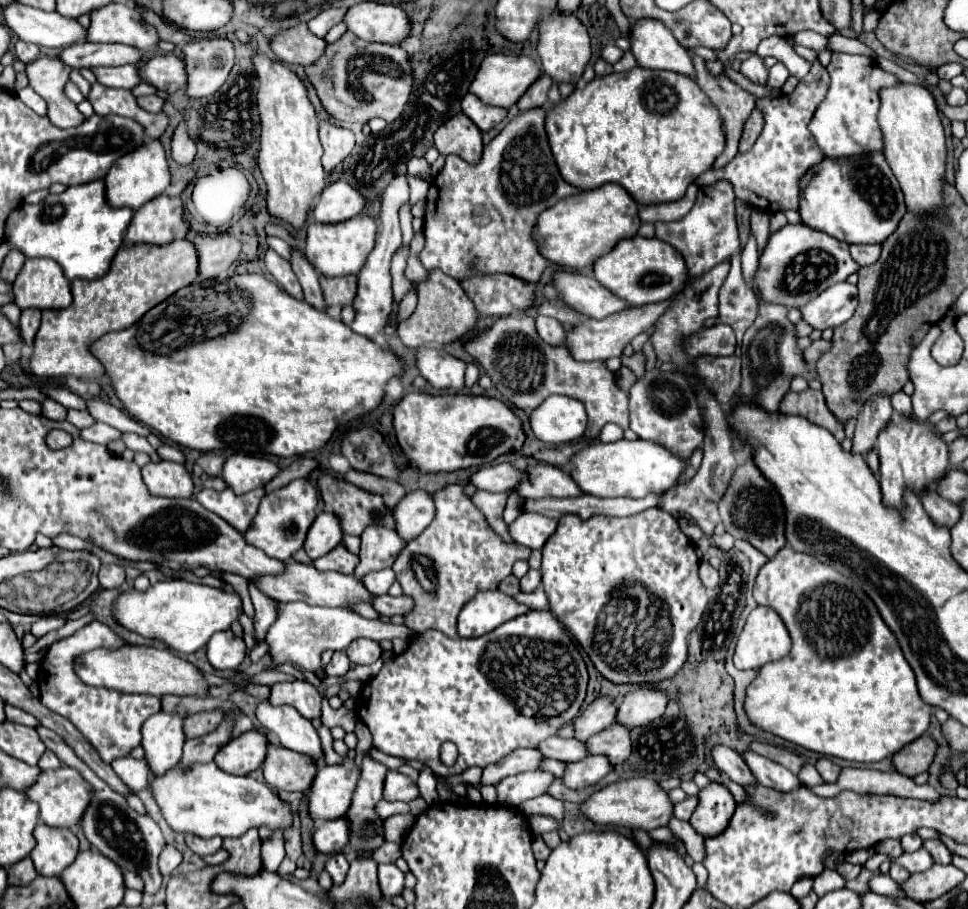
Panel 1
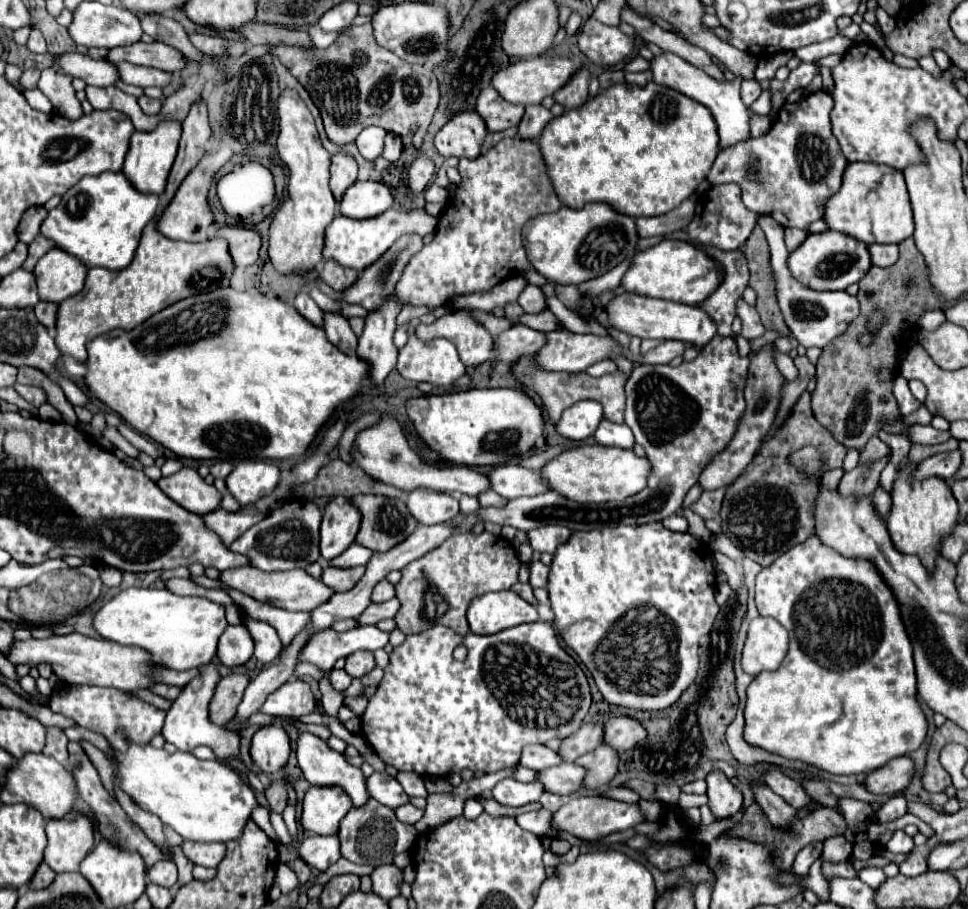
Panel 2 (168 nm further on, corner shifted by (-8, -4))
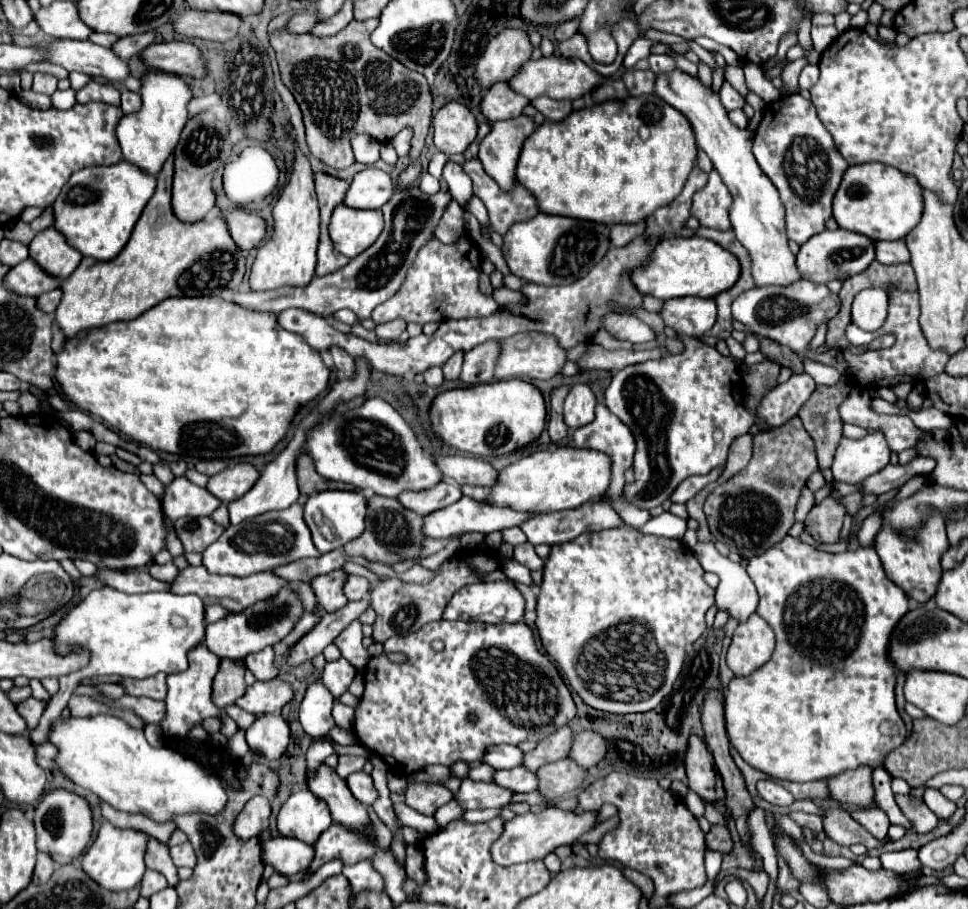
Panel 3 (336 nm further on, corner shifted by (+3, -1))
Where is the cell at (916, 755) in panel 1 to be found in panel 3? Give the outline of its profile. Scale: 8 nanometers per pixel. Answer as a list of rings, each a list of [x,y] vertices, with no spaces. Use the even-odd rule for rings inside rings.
[[[857,767],[853,771],[843,771],[827,779],[829,795],[837,803],[851,803],[857,807],[869,807],[873,803],[871,767]]]

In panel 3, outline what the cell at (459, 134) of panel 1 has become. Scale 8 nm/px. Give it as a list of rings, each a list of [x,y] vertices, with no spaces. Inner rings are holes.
[[[451,101],[443,105],[433,117],[435,147],[447,155],[463,153],[477,135],[475,115],[461,103]]]

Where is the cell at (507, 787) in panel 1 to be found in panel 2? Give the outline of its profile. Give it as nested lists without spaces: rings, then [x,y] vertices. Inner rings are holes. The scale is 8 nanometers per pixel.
[[[514,778],[502,780],[498,782],[498,786],[494,786],[492,796],[504,804],[504,806],[524,806],[530,802],[540,800],[540,796],[544,794],[544,786],[542,782],[518,782]]]

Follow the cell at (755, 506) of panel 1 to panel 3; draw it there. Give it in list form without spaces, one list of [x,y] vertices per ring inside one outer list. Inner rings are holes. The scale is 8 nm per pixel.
[[[793,417],[777,429],[755,435],[749,465],[727,483],[715,487],[705,501],[705,515],[711,535],[715,535],[715,541],[727,543],[729,549],[739,553],[743,559],[761,555],[779,543],[795,523],[793,513],[801,487],[815,471],[815,445],[811,443],[811,437],[799,417]]]

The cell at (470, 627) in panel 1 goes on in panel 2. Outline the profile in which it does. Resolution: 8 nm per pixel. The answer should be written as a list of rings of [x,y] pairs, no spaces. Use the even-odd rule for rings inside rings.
[[[512,590],[478,596],[474,598],[468,610],[468,624],[470,632],[474,634],[496,634],[500,630],[536,620],[538,620],[536,606],[522,600]]]

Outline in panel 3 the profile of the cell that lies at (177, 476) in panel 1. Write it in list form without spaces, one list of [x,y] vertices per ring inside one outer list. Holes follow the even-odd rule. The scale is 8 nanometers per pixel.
[[[175,477],[171,485],[165,487],[163,511],[175,521],[181,517],[209,517],[221,505],[205,487],[197,487],[185,477]]]

